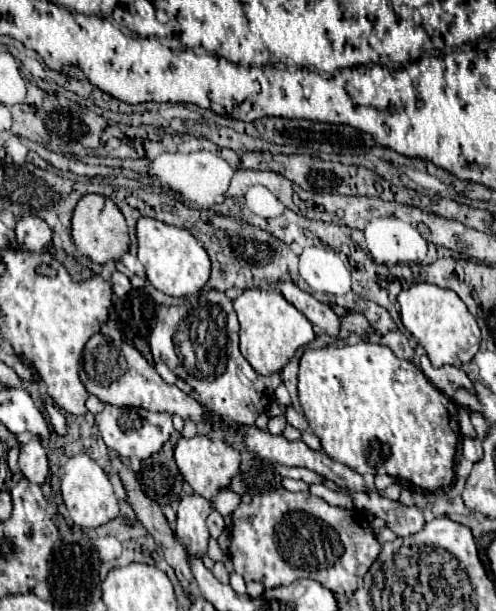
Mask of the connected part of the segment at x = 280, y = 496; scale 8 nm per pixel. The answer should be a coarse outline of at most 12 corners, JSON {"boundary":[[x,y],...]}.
{"boundary":[[310,491],[232,513],[230,559],[266,589],[360,585],[382,545]]}

